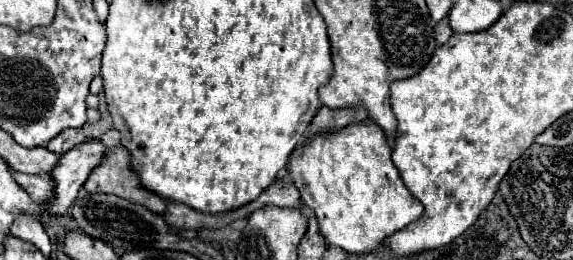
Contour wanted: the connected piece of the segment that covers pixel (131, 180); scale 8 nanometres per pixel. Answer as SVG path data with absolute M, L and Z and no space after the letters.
M121 145L107 149L103 161L91 171L91 177L83 187L87 193L117 195L131 203L145 205L153 213L165 211L165 201L139 185L137 175L131 171L129 165L129 153Z

